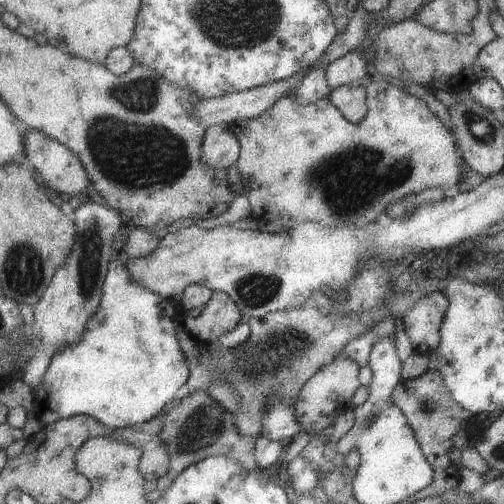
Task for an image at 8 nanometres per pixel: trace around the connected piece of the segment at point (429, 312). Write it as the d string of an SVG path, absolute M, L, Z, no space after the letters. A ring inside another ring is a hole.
M437 291L425 296L403 316L405 332L419 353L430 353L439 348L439 330L449 305L450 298L443 291Z

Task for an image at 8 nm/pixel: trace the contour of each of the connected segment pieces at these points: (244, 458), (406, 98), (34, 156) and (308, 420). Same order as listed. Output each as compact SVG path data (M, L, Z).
M199 390L183 398L175 411L165 413L165 428L161 432L162 441L170 456L170 470L158 480L157 488L167 490L190 466L214 456L235 459L245 470L253 472L259 468L255 460L255 440L243 436L235 424L235 414L229 412L219 400L211 398L205 390Z
M381 80L381 82L372 82L368 87L368 109L369 112L359 124L349 122L345 115L335 106L334 102L331 102L329 97L317 100L313 104L299 104L297 102L297 86L289 90L287 96L281 96L279 100L271 106L270 110L265 111L263 116L255 119L239 118L226 127L233 132L233 136L237 136L239 144L241 144L240 157L237 162L237 168L241 174L242 180L247 180L245 188L243 188L243 195L247 197L252 203L253 219L256 219L260 224L270 222L277 222L281 224L283 230L293 230L297 228L299 224L311 220L311 222L319 222L321 226L327 228L341 228L344 226L357 226L357 228L365 228L367 224L373 224L381 219L387 218L386 212L389 206L397 204L399 200L411 196L411 194L419 194L425 189L429 190L433 187L443 188L447 191L456 191L456 187L461 182L465 170L469 167L467 162L463 160L463 155L460 149L457 147L455 138L451 134L451 130L433 114L432 110L429 110L429 105L425 104L423 100L415 98L405 88L401 89L396 84L391 84L387 80Z
M28 129L23 136L27 140L25 144L25 152L27 158L31 162L34 170L44 179L44 182L64 199L71 196L81 196L83 192L90 190L92 182L90 174L87 174L86 166L81 162L81 159L62 142L57 142L56 138L51 138L51 135L37 129Z
M339 356L306 382L306 386L301 390L295 404L295 414L297 414L298 422L303 431L311 436L318 436L322 430L333 425L343 410L350 408L351 398L353 398L355 390L361 386L359 370L361 367L357 362L353 362L347 356Z

